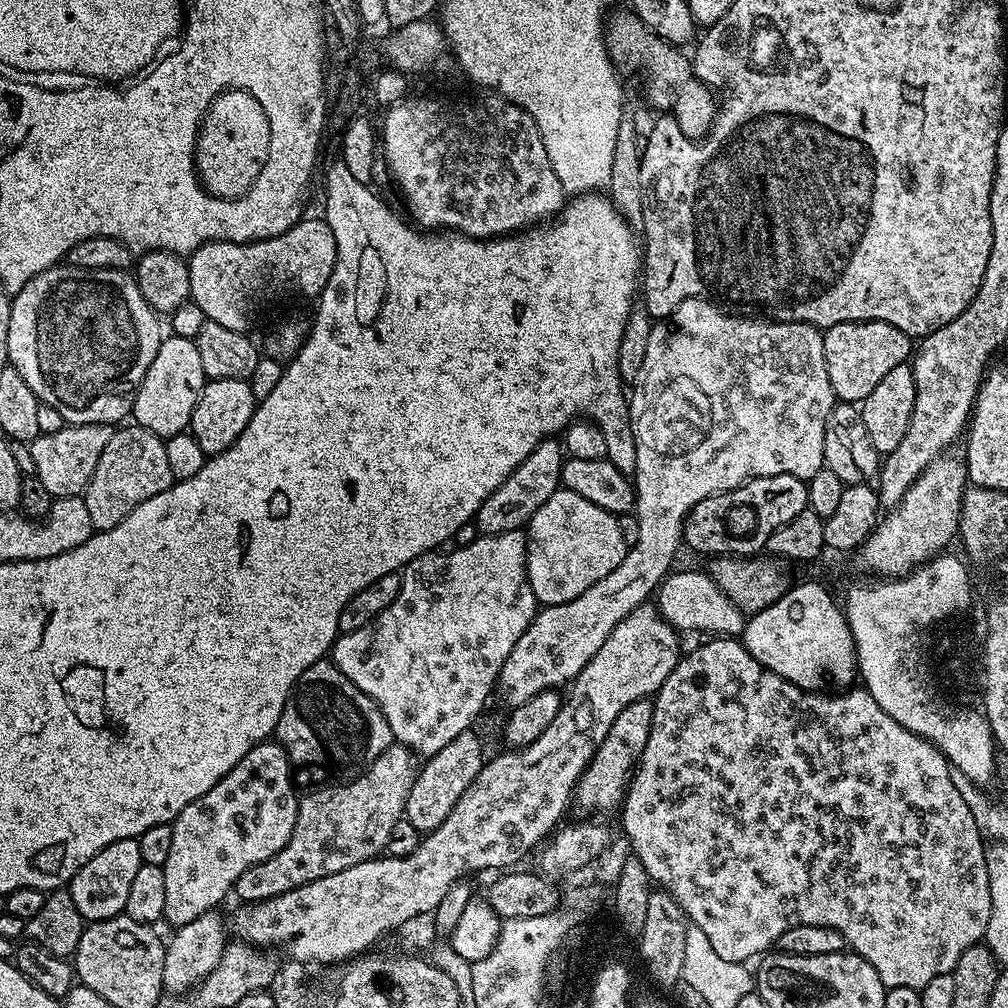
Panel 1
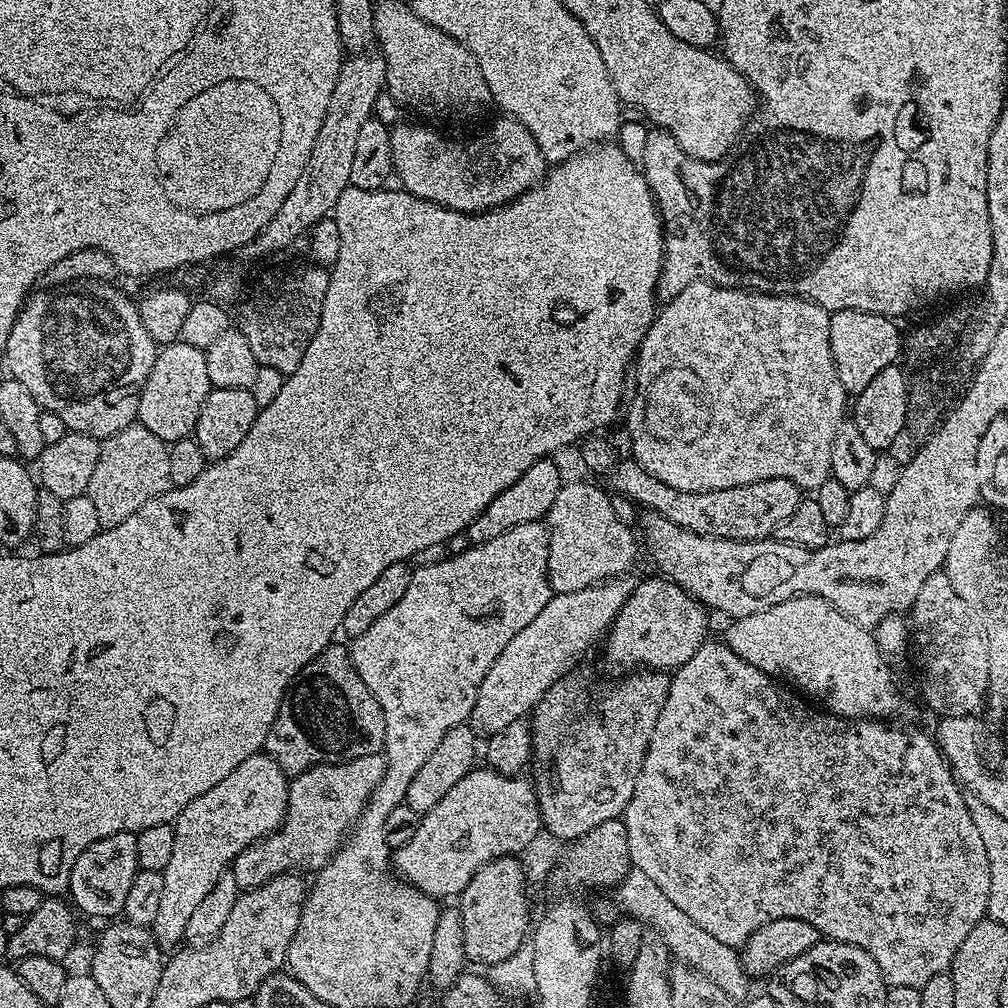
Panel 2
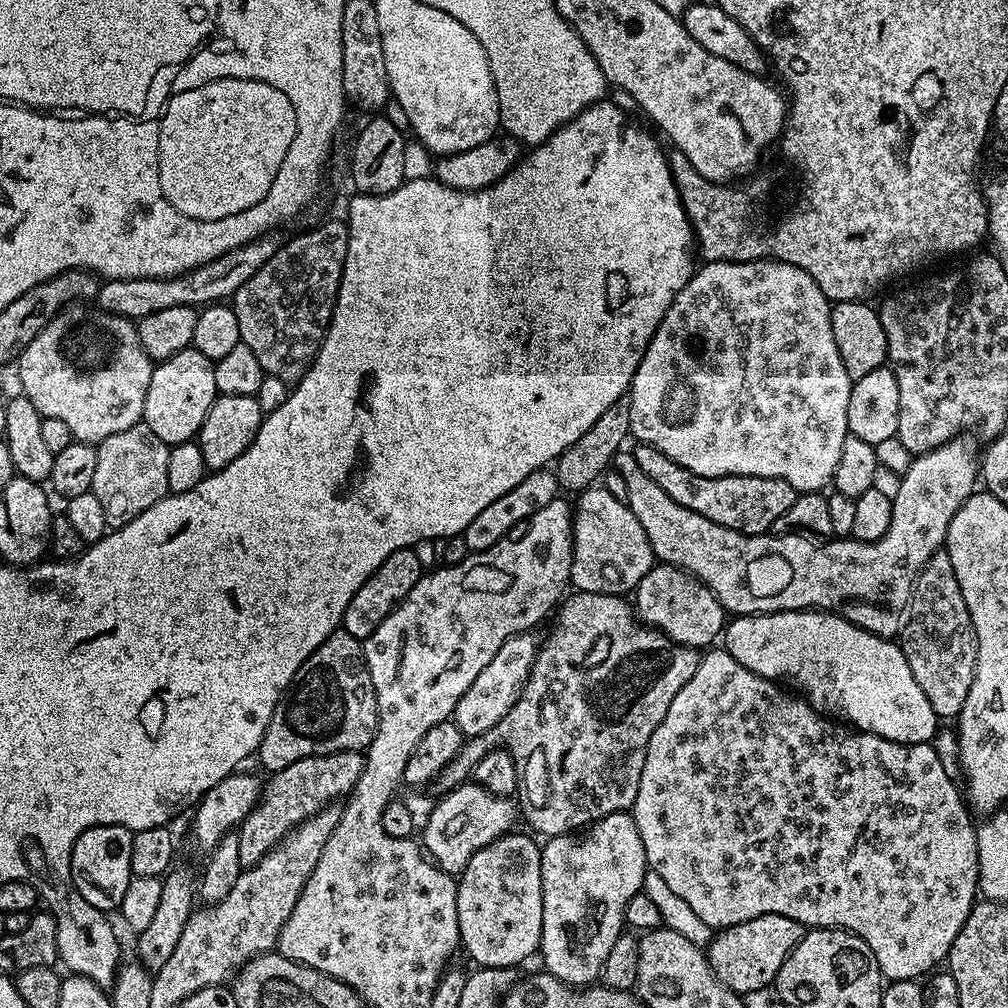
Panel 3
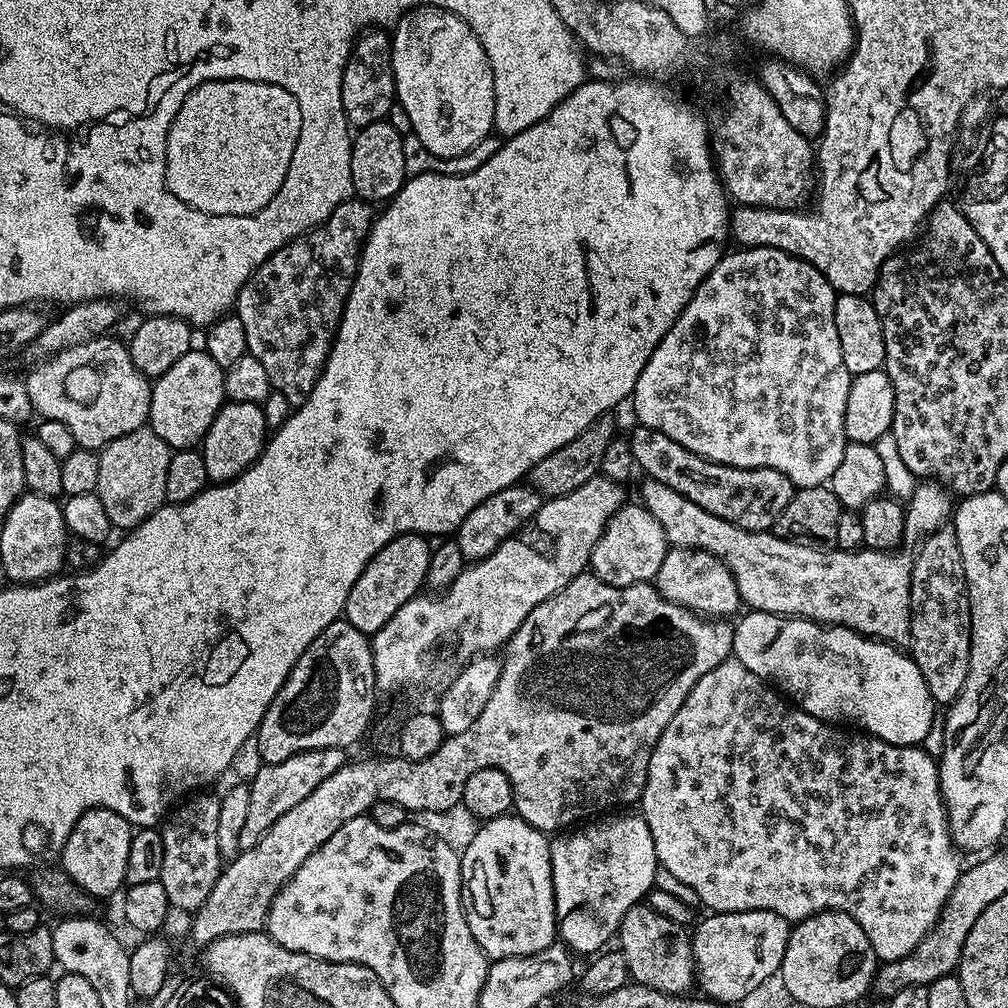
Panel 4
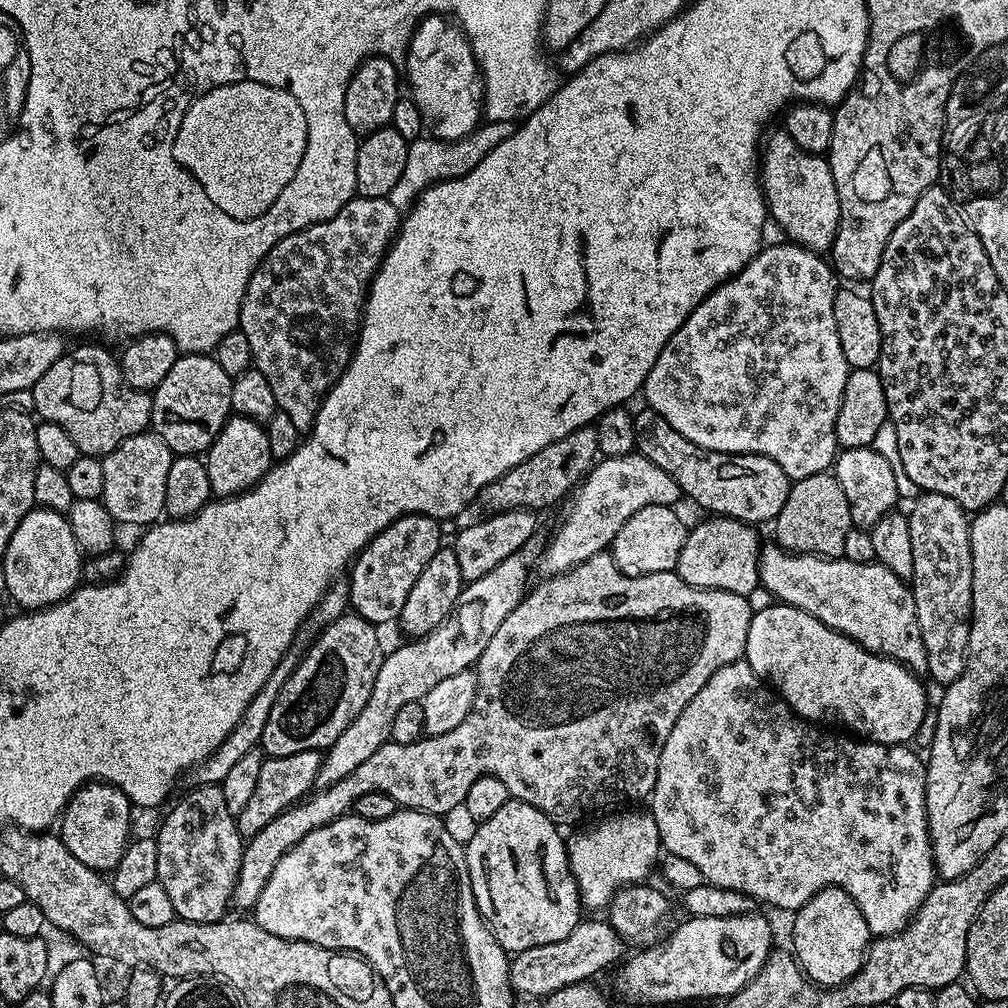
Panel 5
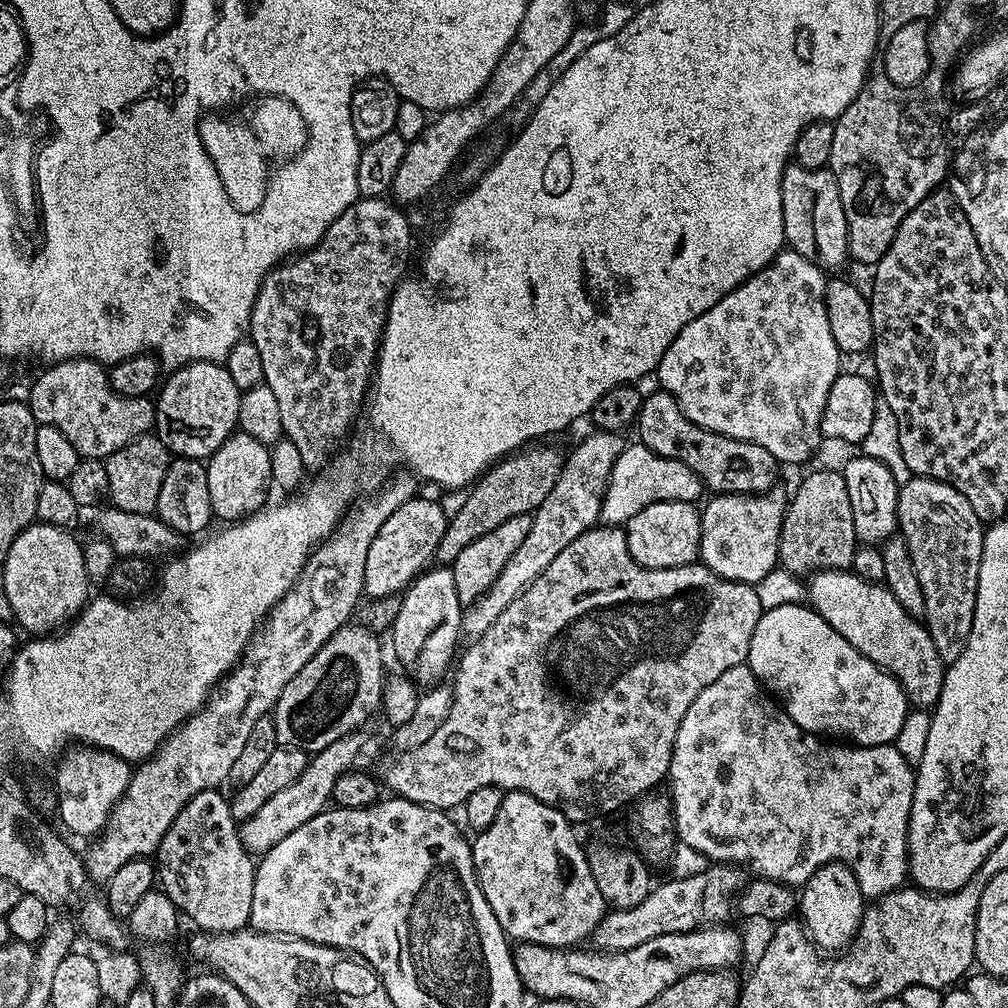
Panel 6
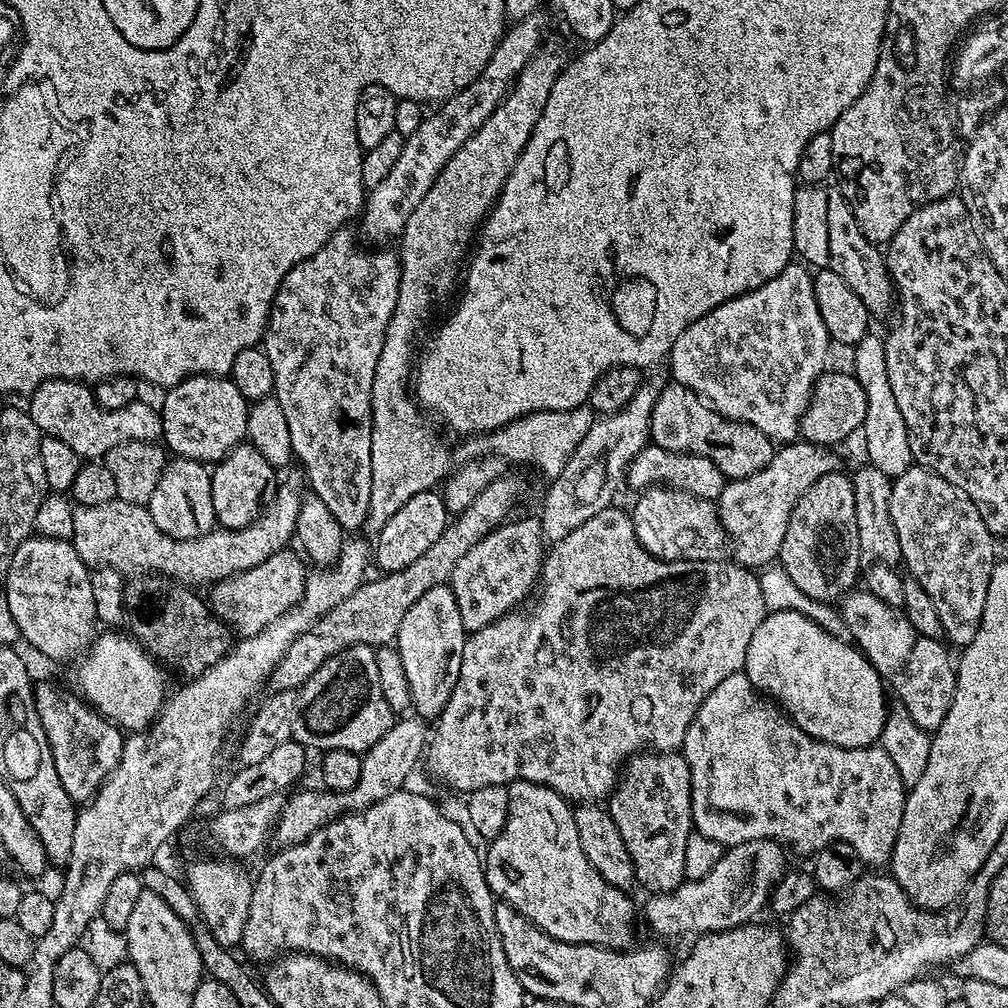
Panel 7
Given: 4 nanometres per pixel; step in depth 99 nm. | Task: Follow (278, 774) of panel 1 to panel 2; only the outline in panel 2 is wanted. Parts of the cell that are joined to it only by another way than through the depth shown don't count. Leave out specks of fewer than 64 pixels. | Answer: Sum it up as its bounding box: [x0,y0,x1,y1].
[150,751,289,950]

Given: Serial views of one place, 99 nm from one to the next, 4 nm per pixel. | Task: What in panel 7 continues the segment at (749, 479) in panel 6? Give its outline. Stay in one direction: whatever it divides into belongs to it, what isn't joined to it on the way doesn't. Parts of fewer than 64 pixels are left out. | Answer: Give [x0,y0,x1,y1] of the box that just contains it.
[648,382,774,480]

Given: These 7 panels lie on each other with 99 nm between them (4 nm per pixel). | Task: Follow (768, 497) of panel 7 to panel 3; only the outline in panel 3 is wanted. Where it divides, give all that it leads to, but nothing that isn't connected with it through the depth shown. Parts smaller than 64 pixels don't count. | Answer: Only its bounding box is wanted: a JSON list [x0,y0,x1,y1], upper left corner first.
[634,563,726,650]

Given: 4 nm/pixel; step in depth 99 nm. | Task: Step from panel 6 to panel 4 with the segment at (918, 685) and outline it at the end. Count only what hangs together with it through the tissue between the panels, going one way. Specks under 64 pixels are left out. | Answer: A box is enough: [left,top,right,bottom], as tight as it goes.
[639,478,913,646]

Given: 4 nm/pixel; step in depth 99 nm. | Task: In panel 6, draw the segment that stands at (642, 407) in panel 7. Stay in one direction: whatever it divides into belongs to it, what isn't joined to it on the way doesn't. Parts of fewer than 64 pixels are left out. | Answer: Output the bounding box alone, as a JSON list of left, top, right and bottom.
[463,430,626,638]

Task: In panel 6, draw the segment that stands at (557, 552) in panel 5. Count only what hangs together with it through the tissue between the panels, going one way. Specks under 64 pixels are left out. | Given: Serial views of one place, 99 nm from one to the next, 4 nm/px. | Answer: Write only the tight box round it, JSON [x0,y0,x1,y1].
[600,443,706,526]

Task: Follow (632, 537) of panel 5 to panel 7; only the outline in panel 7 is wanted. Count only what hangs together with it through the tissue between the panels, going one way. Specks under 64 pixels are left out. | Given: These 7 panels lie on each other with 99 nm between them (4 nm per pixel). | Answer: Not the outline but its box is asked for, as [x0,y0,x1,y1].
[630,486,726,560]

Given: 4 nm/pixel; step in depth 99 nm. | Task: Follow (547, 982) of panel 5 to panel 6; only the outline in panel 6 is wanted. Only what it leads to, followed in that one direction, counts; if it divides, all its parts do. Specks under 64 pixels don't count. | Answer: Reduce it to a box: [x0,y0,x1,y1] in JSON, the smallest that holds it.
[591,863,745,952]

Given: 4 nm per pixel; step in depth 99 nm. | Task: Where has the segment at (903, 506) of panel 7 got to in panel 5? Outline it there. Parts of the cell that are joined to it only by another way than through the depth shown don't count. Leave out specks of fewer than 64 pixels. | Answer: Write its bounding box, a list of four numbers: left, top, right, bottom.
[906,492,972,686]

